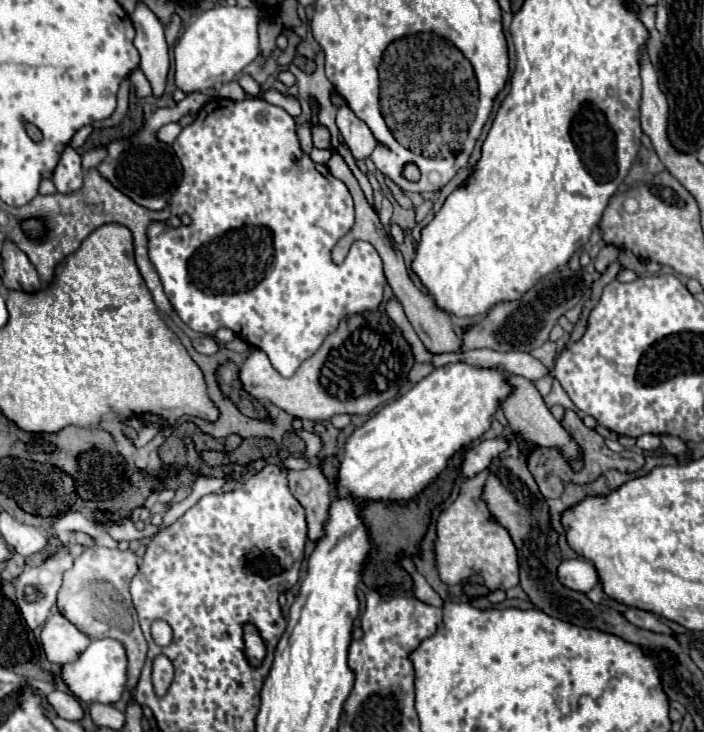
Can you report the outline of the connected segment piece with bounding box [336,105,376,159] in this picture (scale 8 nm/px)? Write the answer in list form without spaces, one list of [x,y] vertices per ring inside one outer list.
[[[346,105],[338,109],[336,125],[354,159],[370,157],[370,151],[376,147],[376,139],[374,135],[370,135],[370,129],[366,127],[366,123],[362,123]]]

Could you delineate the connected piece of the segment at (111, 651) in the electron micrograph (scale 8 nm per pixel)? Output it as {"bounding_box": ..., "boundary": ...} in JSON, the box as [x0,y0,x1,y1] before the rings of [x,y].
{"bounding_box":[60,639,128,705],"boundary":[[[94,639],[86,651],[74,661],[64,665],[60,679],[70,687],[72,695],[78,697],[82,703],[104,703],[104,705],[114,705],[120,701],[126,681],[128,681],[128,657],[126,657],[126,647],[116,641],[116,639]]]}

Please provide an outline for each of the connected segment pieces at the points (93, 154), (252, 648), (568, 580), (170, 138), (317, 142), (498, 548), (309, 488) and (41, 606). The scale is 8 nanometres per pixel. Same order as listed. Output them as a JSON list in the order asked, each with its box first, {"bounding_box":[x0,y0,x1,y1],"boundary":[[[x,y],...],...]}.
[{"bounding_box":[82,147,107,170],"boundary":[[[104,147],[94,148],[82,155],[82,168],[89,170],[96,168],[106,157],[107,151]]]},{"bounding_box":[244,625,266,665],"boundary":[[[246,625],[246,631],[244,631],[244,641],[246,641],[246,657],[250,661],[250,665],[260,665],[260,661],[264,659],[264,653],[266,653],[266,647],[264,647],[264,641],[260,639],[258,631],[250,625]]]},{"bounding_box":[558,559,600,593],"boundary":[[[586,559],[562,561],[562,565],[558,567],[558,579],[562,583],[566,583],[566,587],[570,587],[574,591],[582,591],[582,593],[588,593],[590,589],[594,589],[600,583],[596,567]]]},{"bounding_box":[158,123,182,145],"boundary":[[[168,123],[158,131],[158,137],[160,137],[162,141],[166,141],[166,144],[172,145],[180,131],[182,131],[182,127],[180,127],[178,123]]]},{"bounding_box":[312,123,334,151],"boundary":[[[320,123],[312,127],[312,141],[314,141],[314,147],[324,147],[324,149],[334,151],[334,147],[330,143],[330,131]]]},{"bounding_box":[436,469,518,591],"boundary":[[[484,469],[472,479],[468,479],[460,489],[458,499],[438,517],[436,565],[440,579],[448,585],[462,583],[472,573],[480,573],[484,577],[484,585],[490,591],[506,591],[518,585],[518,555],[510,533],[494,519],[494,515],[482,499],[482,489],[488,475],[490,469]]]},{"bounding_box":[288,465,332,541],"boundary":[[[312,465],[302,471],[292,471],[288,475],[290,491],[306,509],[308,537],[318,541],[322,537],[322,527],[328,515],[328,505],[332,501],[332,485],[324,475],[322,467]]]},{"bounding_box":[16,555,72,629],"boundary":[[[64,555],[48,559],[38,567],[26,567],[16,579],[18,607],[30,629],[46,623],[52,607],[56,605],[56,593],[62,585],[62,573],[72,565],[72,557]]]}]

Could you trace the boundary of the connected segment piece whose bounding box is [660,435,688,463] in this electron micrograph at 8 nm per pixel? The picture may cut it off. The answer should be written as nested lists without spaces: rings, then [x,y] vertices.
[[[662,435],[662,445],[668,453],[676,455],[680,459],[680,463],[686,463],[686,457],[688,457],[688,449],[686,449],[686,443],[674,435]]]

